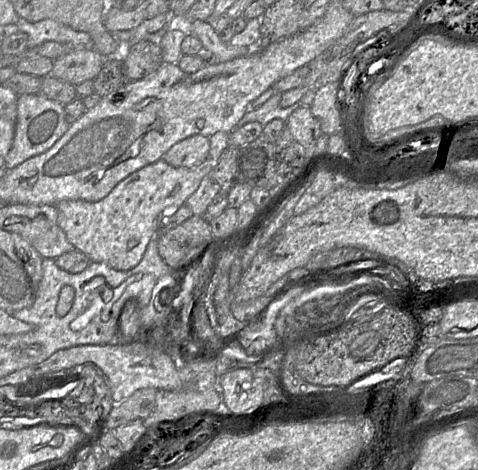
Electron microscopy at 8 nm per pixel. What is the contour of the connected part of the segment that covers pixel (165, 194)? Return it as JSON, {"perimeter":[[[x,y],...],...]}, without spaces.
{"perimeter":[[[209,152],[203,163],[190,168],[173,167],[160,159],[130,174],[98,202],[58,202],[55,205],[58,225],[74,249],[85,254],[91,262],[104,263],[117,271],[131,270],[141,262],[149,242],[157,238],[160,217],[185,204],[214,167],[215,161],[209,159]]]}

